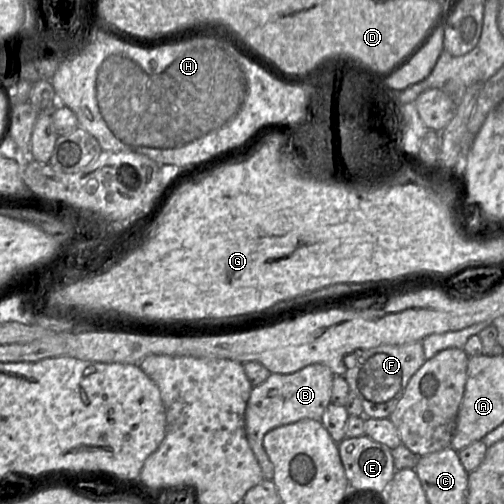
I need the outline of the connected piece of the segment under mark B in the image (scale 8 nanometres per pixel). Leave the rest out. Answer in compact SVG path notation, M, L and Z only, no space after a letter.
M310 364L290 374L270 373L260 385L252 388L245 410L246 436L266 480L272 480L274 466L264 447L263 439L270 430L302 419L321 421L322 415L331 403L332 370L323 364Z

